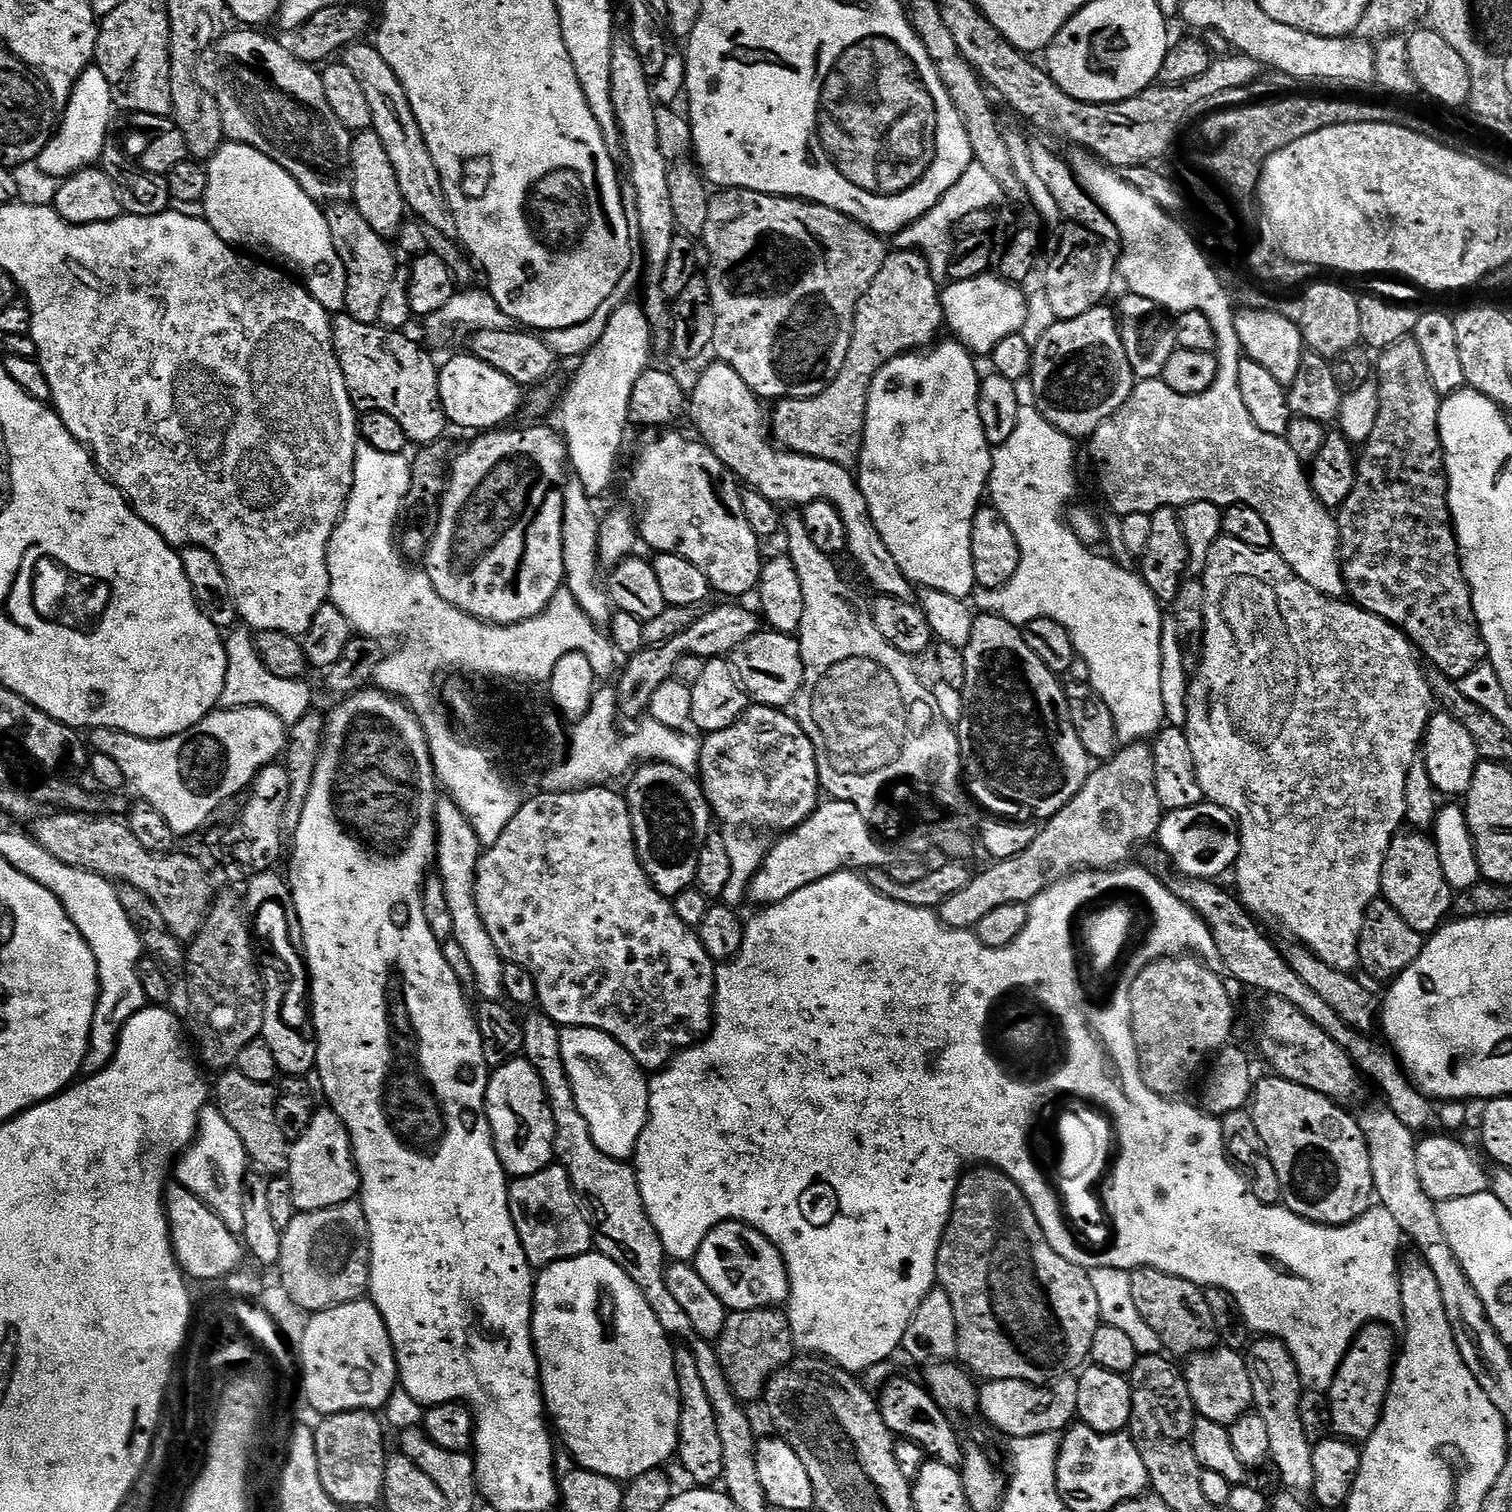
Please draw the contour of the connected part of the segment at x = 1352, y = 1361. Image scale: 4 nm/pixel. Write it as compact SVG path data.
M1369 1323L1352 1339L1348 1353L1342 1358L1338 1370L1332 1379L1332 1385L1327 1388L1328 1416L1332 1419L1332 1428L1337 1437L1353 1442L1366 1442L1374 1434L1378 1422L1384 1413L1384 1403L1388 1397L1388 1387L1392 1381L1392 1369L1398 1355L1398 1340L1392 1337L1393 1329L1387 1324Z

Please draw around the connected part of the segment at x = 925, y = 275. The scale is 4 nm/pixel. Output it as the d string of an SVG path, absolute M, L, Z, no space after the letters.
M903 250L904 252L896 252L885 259L884 265L878 270L878 274L874 278L874 282L870 282L870 286L864 292L864 297L858 302L856 312L852 315L852 327L850 329L850 335L848 337L849 350L846 354L846 362L842 362L842 370L838 374L838 378L834 378L834 382L830 382L830 386L826 386L826 390L822 390L822 394L818 394L814 398L806 398L805 400L777 400L773 412L770 412L770 436L777 445L783 446L787 451L799 452L804 456L813 456L819 460L825 460L826 462L837 463L838 466L846 469L851 469L853 465L859 461L860 447L864 444L864 419L866 418L866 410L870 406L870 397L868 391L870 386L880 375L880 371L887 368L889 362L894 358L905 355L909 352L917 350L924 350L929 347L937 339L936 335L939 334L940 328L942 332L942 325L944 324L944 311L940 306L940 294L941 289L936 288L936 284L931 280L930 272L924 268L924 264L919 260L917 253L912 250Z

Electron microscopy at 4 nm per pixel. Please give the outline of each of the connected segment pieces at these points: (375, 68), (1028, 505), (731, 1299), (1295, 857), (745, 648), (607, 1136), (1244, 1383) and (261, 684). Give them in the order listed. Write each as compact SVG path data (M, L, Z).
M357 42L349 44L342 52L342 63L348 70L353 71L354 78L361 83L362 90L365 91L366 102L370 105L372 118L371 131L378 134L378 138L382 138L382 146L386 146L386 154L390 157L390 166L394 166L394 174L398 174L398 186L402 186L402 198L404 199L407 211L412 212L420 224L432 224L436 227L437 233L441 237L456 236L456 223L454 222L454 214L448 208L448 203L444 197L442 190L442 182L438 170L434 166L434 158L430 154L430 150L426 146L426 142L422 138L422 130L418 126L418 118L414 118L413 107L410 106L410 100L406 97L406 90L398 81L397 75L394 74L386 60L382 58L382 54L375 45L371 43Z
M1017 387L1016 393L1018 394L1018 406L1020 409L1018 410L1018 418L1014 426L1014 434L1010 434L1010 438L1006 438L1006 442L999 445L992 453L992 469L988 475L986 492L990 497L991 507L996 508L998 514L1002 514L1006 526L1010 526L1010 530L1014 530L1014 538L1018 538L1020 565L1014 574L1014 578L1010 578L1010 582L1005 588L981 591L975 597L975 600L977 599L975 607L977 609L980 607L979 611L981 613L1001 616L1006 622L1017 626L1029 624L1031 620L1037 620L1038 618L1046 618L1061 624L1066 630L1066 634L1070 634L1072 644L1076 647L1076 655L1082 657L1086 662L1086 666L1090 666L1090 683L1092 688L1100 695L1102 702L1106 702L1110 714L1114 714L1117 737L1124 742L1147 741L1149 738L1155 737L1156 733L1165 727L1166 724L1161 691L1162 634L1163 626L1166 623L1165 617L1160 617L1162 605L1156 599L1155 594L1146 586L1143 575L1137 574L1135 571L1133 571L1134 573L1127 572L1122 565L1115 564L1114 561L1107 560L1104 556L1095 556L1096 552L1091 547L1083 545L1068 528L1064 517L1066 506L1071 505L1076 500L1074 499L1076 496L1076 448L1072 445L1075 444L1073 437L1066 435L1065 432L1059 432L1053 424L1046 422L1046 418L1036 408L1036 400L1032 396L1031 387Z
M737 1220L722 1222L706 1234L694 1267L702 1282L733 1312L776 1308L788 1299L788 1268L782 1254L758 1229Z
M1221 534L1214 542L1214 546L1210 546L1208 569L1204 571L1203 581L1204 589L1206 590L1206 598L1204 599L1204 635L1202 637L1204 653L1200 656L1200 665L1196 668L1196 677L1194 675L1191 677L1188 686L1188 709L1186 710L1183 729L1186 738L1190 742L1190 754L1194 754L1196 777L1204 791L1204 800L1209 804L1222 806L1231 816L1236 817L1236 822L1240 825L1240 856L1234 865L1236 884L1240 887L1238 899L1252 916L1256 918L1269 916L1270 919L1277 920L1290 935L1297 936L1300 939L1297 941L1303 947L1308 948L1318 958L1322 958L1322 962L1326 962L1332 968L1337 968L1339 972L1355 973L1358 968L1359 956L1357 954L1357 948L1358 941L1360 940L1360 931L1362 930L1362 922L1366 918L1366 910L1381 895L1380 879L1382 878L1382 866L1386 858L1386 850L1390 850L1390 842L1401 831L1402 825L1405 823L1406 774L1410 770L1413 762L1418 759L1418 753L1422 748L1424 733L1428 731L1428 722L1434 712L1434 699L1431 689L1427 684L1425 669L1423 667L1420 668L1421 661L1414 651L1412 641L1400 629L1394 627L1390 622L1386 622L1381 616L1376 616L1373 612L1366 612L1351 602L1345 602L1340 598L1323 596L1321 592L1314 590L1314 586L1302 582L1302 578L1298 578L1298 574L1294 574L1294 570L1290 570L1288 563L1274 550L1251 548L1246 542L1238 542L1232 536Z
M762 630L746 638L746 642L742 642L742 646L732 652L730 663L740 687L755 703L766 704L770 708L787 709L795 701L800 686L804 683L800 641L787 632Z
M561 1027L560 1041L562 1062L566 1066L566 1074L570 1078L570 1086L578 1102L578 1110L582 1118L586 1118L586 1126L594 1138L594 1146L598 1146L598 1150L610 1158L621 1162L627 1161L635 1153L636 1144L648 1125L649 1077L640 1067L640 1063L616 1039L602 1030Z
M1217 1346L1207 1352L1198 1352L1187 1361L1188 1368L1183 1369L1184 1381L1188 1383L1192 1407L1203 1419L1231 1426L1242 1416L1247 1416L1253 1411L1252 1383L1248 1373L1248 1361L1235 1348Z
M242 626L233 629L225 641L225 648L227 650L226 682L220 695L223 709L265 708L275 714L286 726L297 724L307 712L313 711L311 686L304 684L305 682L285 682L270 674L270 670L266 670L262 658L256 653L255 639L249 629Z

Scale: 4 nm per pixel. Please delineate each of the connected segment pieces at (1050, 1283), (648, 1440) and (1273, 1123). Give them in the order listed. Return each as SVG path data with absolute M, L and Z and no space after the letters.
M972 1166L961 1175L954 1194L952 1213L938 1246L936 1284L943 1288L950 1298L950 1306L954 1306L954 1318L958 1330L956 1356L959 1363L973 1377L984 1382L989 1380L1021 1380L1027 1384L1051 1384L1053 1380L1060 1376L1075 1373L1091 1357L1094 1330L1098 1330L1102 1323L1098 1294L1094 1294L1094 1285L1091 1284L1088 1274L1089 1269L1066 1262L1066 1258L1062 1258L1062 1254L1058 1254L1050 1246L1050 1242L1046 1242L1044 1228L1034 1214L1032 1203L1027 1200L1023 1190L1007 1174L991 1166Z
M593 1250L585 1256L575 1256L543 1269L535 1277L532 1293L532 1343L536 1345L536 1360L540 1363L540 1391L544 1394L547 1415L558 1436L560 1431L565 1446L576 1455L575 1463L579 1467L612 1480L627 1482L638 1478L638 1474L646 1474L655 1468L663 1469L664 1463L677 1455L680 1446L680 1387L676 1377L674 1344L664 1331L662 1322L658 1322L654 1310L650 1310L650 1302L646 1302L640 1287L630 1278L630 1274L626 1274L626 1270L622 1270L622 1266L603 1256L599 1250Z
M1276 1074L1255 1081L1250 1101L1252 1121L1278 1174L1283 1207L1315 1224L1349 1224L1374 1204L1364 1132L1357 1117L1340 1108L1337 1101Z

